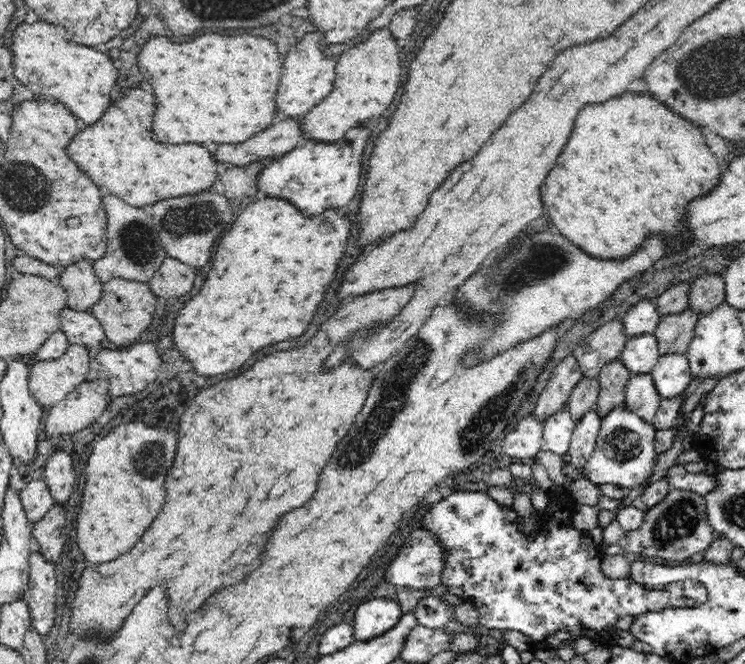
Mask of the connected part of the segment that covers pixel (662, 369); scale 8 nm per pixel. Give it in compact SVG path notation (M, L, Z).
M684 353L662 354L650 373L662 399L684 392L692 378L689 358Z

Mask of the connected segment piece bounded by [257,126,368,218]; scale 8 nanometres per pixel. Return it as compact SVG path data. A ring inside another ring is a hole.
M360 126L350 129L342 140L320 143L303 141L294 150L277 156L257 176L258 188L268 196L278 196L300 208L306 218L322 214L328 208L340 208L350 202L350 196L358 192L362 176L364 150L368 146L368 130Z

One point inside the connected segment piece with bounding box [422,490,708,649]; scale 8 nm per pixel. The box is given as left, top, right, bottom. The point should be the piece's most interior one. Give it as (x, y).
(548, 585)

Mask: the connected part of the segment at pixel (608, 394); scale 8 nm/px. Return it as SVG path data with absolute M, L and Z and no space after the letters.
M612 360L602 366L597 381L600 383L597 412L600 419L606 417L616 405L625 404L625 388L632 373L622 361Z

